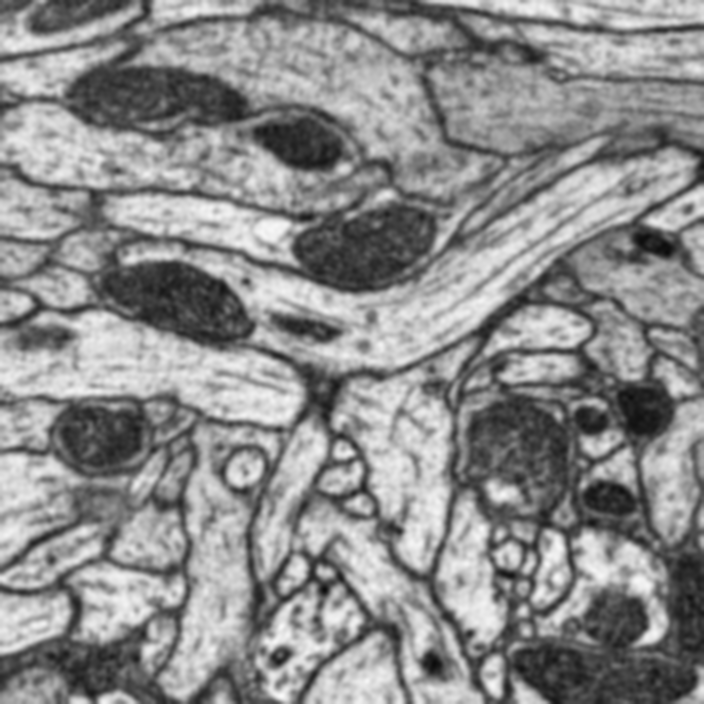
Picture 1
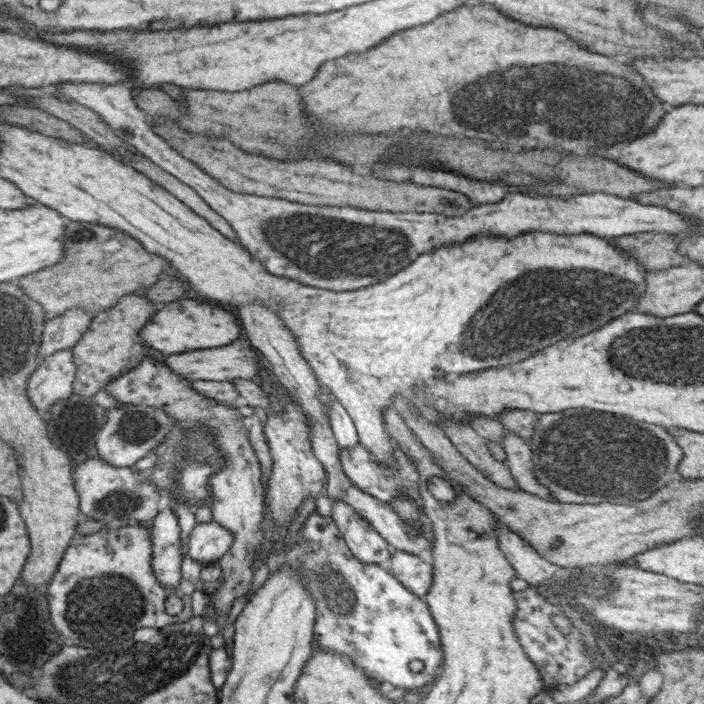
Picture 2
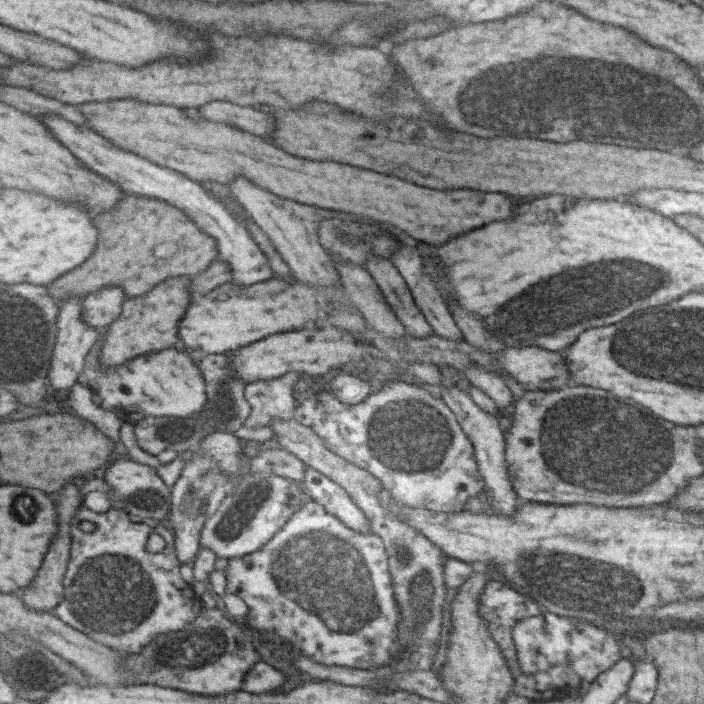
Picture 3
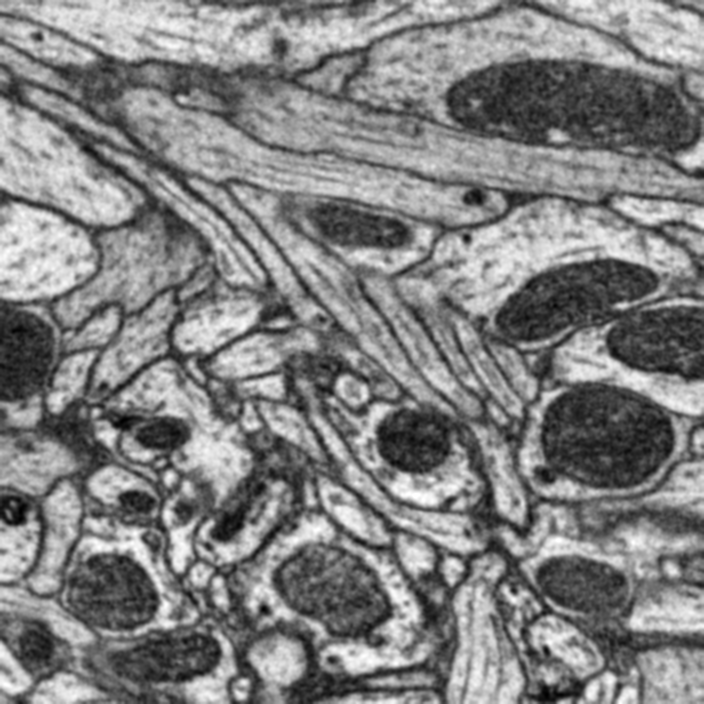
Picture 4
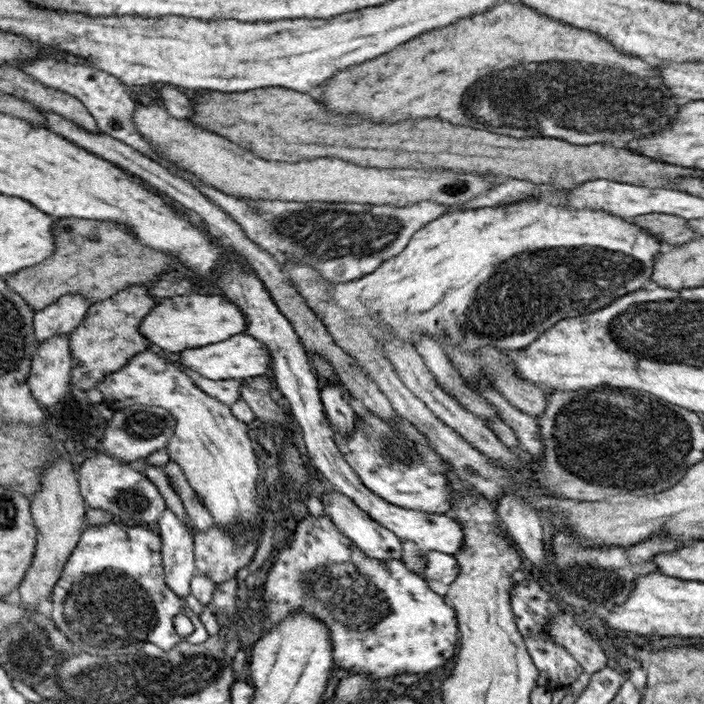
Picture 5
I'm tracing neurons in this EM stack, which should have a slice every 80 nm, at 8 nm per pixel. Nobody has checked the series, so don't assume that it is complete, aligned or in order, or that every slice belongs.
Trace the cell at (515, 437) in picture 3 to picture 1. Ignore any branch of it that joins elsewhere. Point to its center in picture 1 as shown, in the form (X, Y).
(101, 435)

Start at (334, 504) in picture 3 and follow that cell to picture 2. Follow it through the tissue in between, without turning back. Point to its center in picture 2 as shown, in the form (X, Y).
(368, 546)

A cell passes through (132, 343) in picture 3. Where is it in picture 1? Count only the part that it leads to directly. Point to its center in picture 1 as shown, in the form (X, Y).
(619, 349)

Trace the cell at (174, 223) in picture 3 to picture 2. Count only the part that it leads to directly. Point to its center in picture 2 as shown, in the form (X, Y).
(93, 278)

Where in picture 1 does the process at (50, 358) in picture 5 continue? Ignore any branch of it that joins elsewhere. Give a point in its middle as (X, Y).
(682, 384)

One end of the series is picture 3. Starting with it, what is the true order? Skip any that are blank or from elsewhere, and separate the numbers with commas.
3, 4, 5, 2, 1

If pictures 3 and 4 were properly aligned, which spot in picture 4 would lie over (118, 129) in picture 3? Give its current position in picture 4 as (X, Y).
(114, 123)

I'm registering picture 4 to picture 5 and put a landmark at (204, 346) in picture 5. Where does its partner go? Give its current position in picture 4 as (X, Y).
(210, 349)

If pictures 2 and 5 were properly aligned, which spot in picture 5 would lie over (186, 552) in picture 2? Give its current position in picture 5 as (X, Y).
(191, 569)

